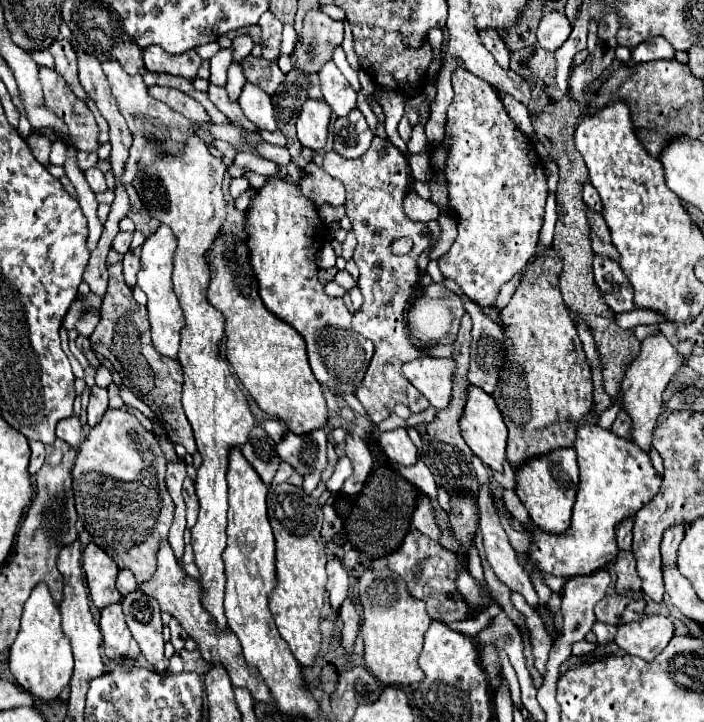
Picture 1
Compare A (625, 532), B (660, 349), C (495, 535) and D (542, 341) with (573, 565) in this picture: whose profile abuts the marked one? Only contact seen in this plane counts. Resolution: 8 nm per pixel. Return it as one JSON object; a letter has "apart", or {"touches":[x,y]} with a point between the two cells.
{"A":{"touches":[616,530]},"B":{"touches":[638,446]},"C":{"touches":[521,564]},"D":{"touches":[575,437]}}

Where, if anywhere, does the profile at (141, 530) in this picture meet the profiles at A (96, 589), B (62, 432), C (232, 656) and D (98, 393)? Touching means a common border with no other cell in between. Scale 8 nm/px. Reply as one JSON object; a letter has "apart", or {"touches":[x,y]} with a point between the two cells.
{"A":{"touches":[106,553]},"B":{"touches":[83,441]},"C":{"touches":[157,563]},"D":{"touches":[100,420]}}

